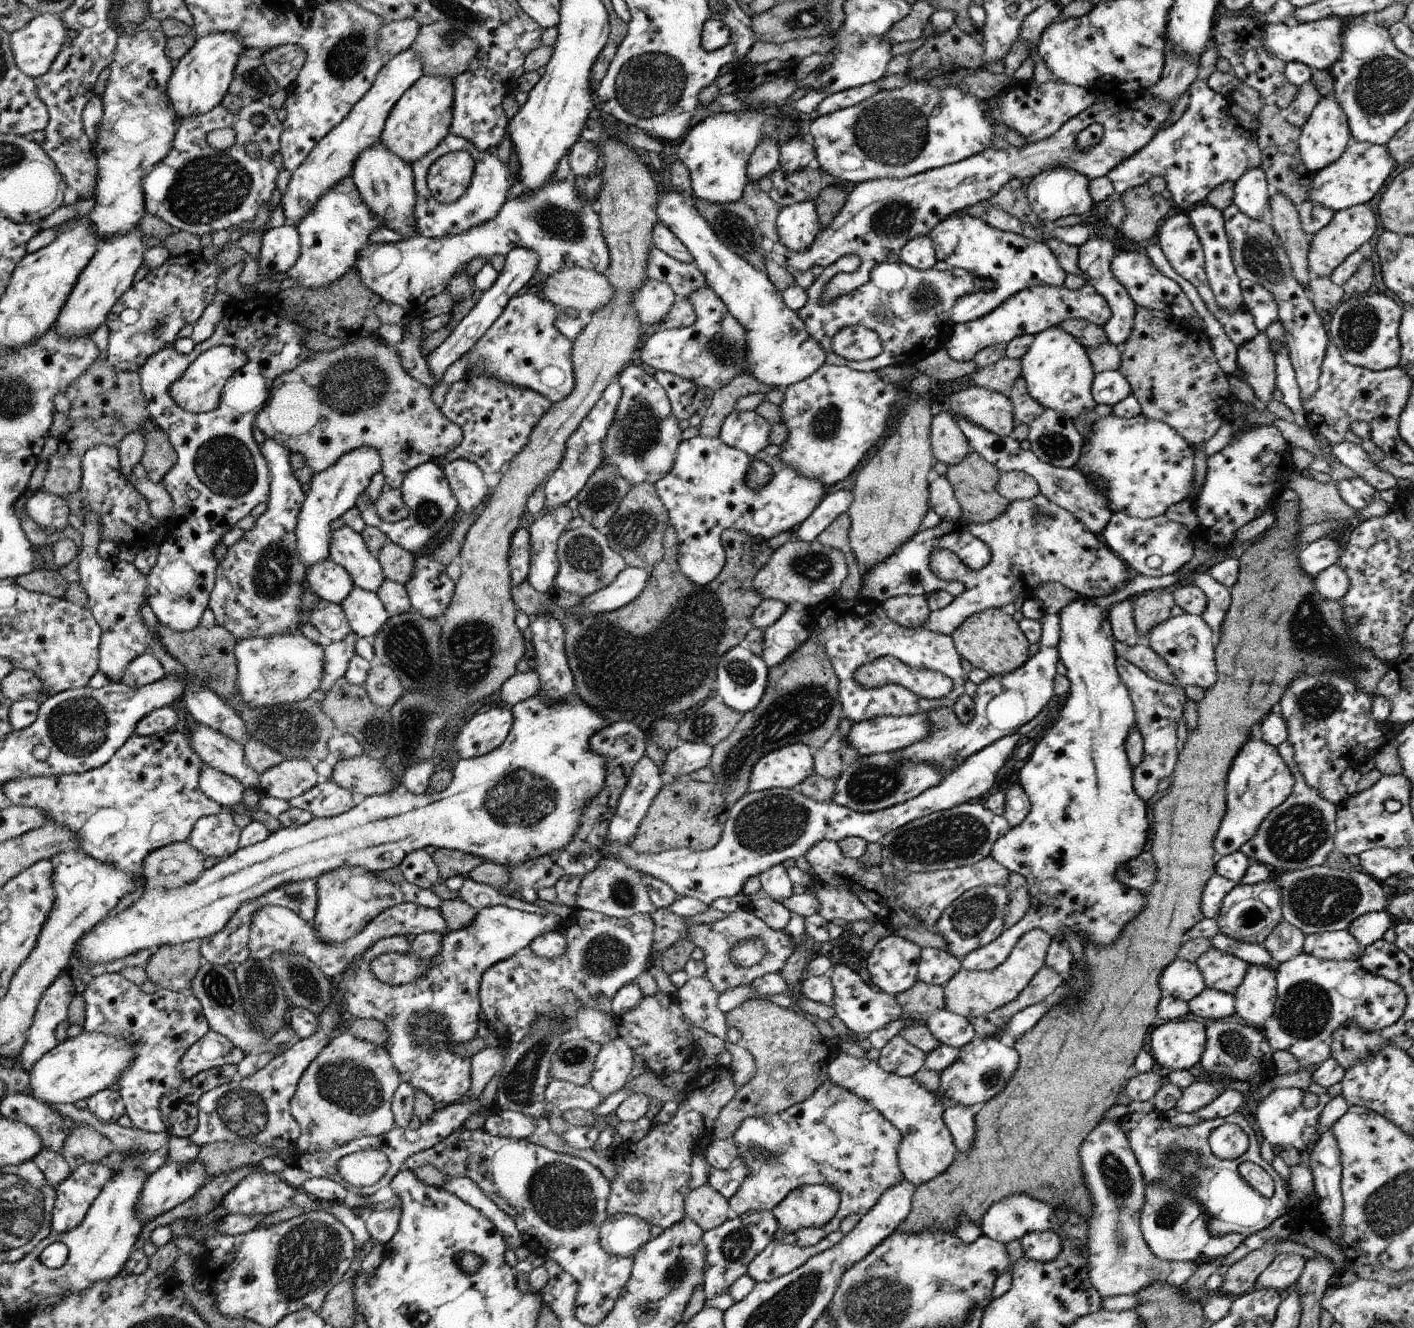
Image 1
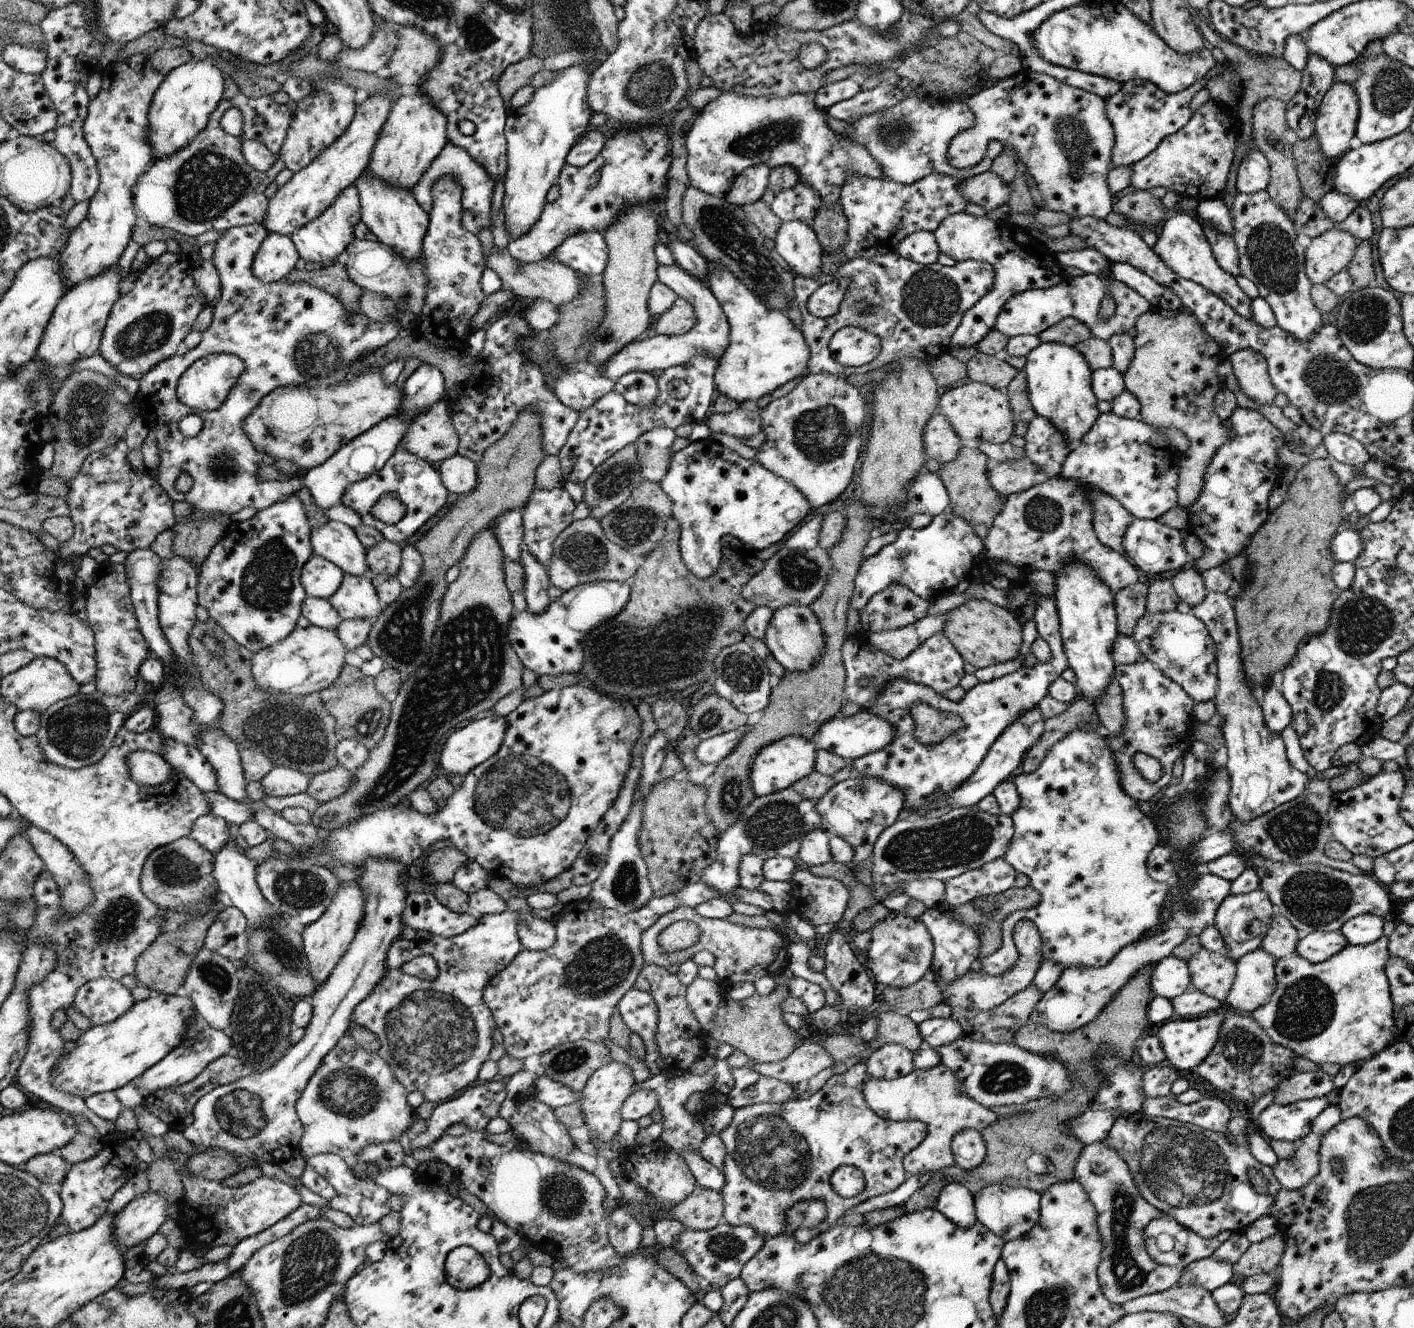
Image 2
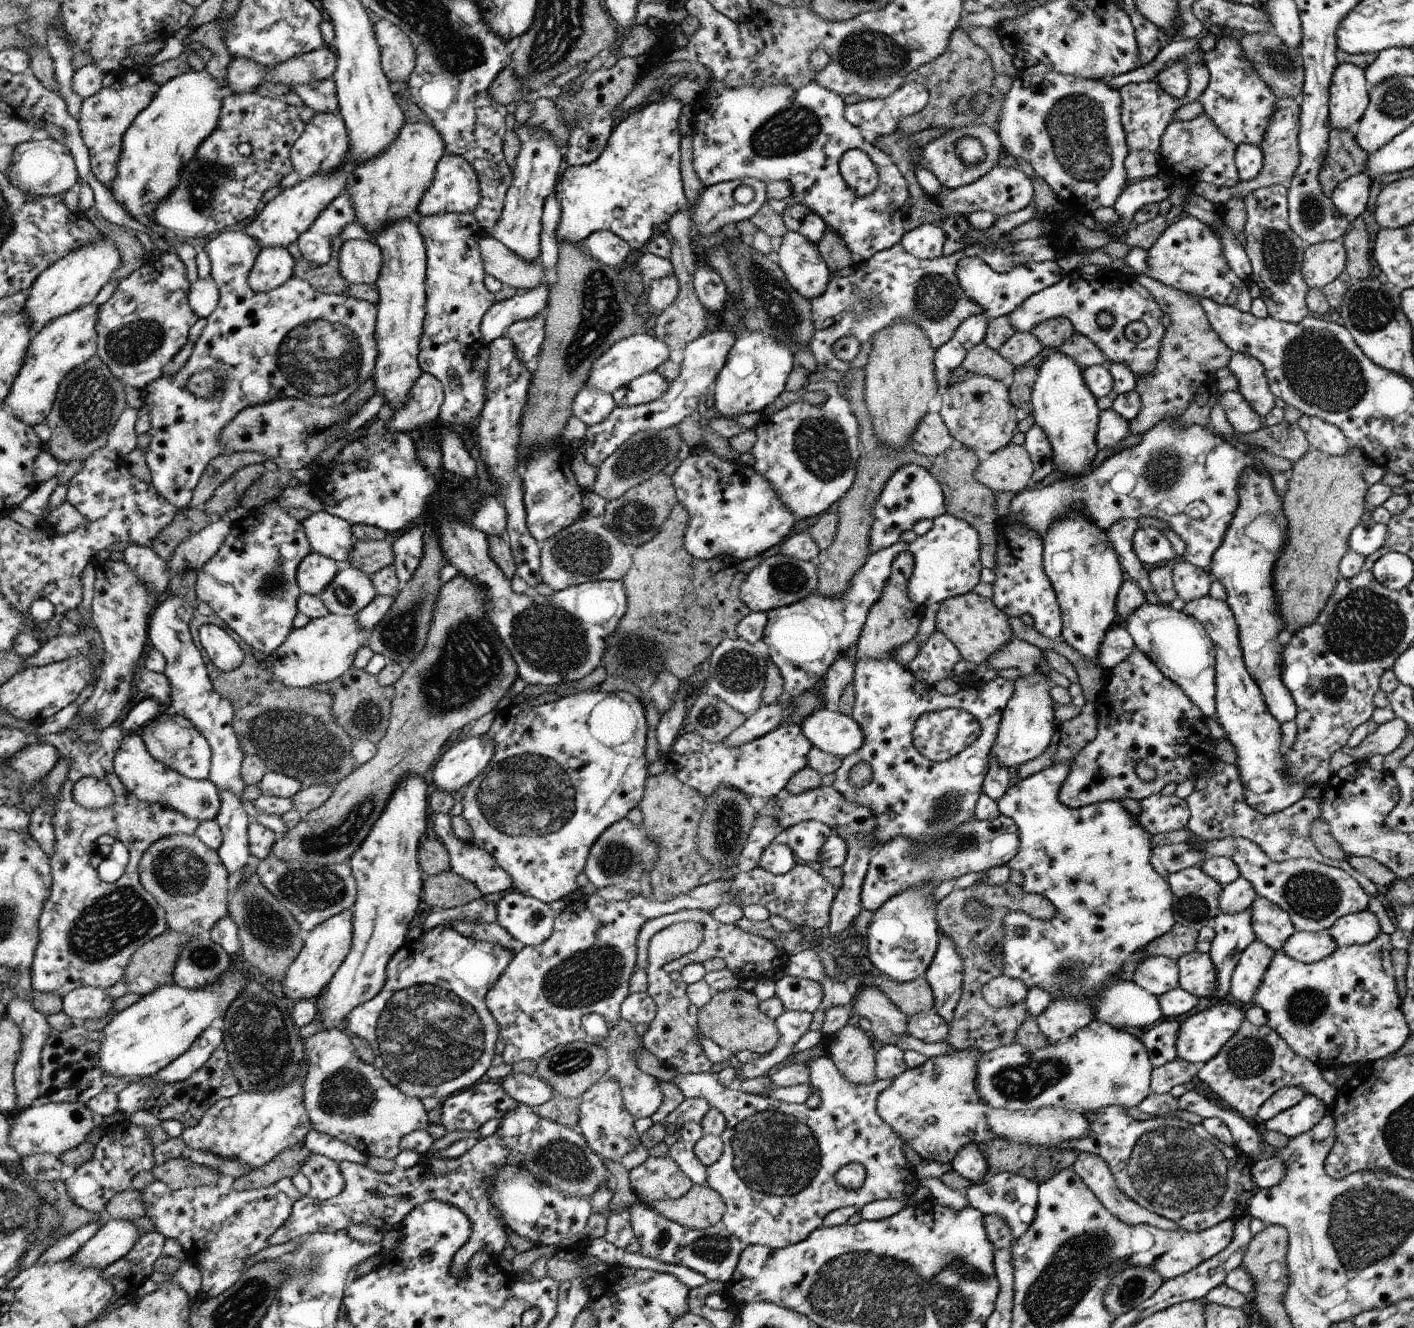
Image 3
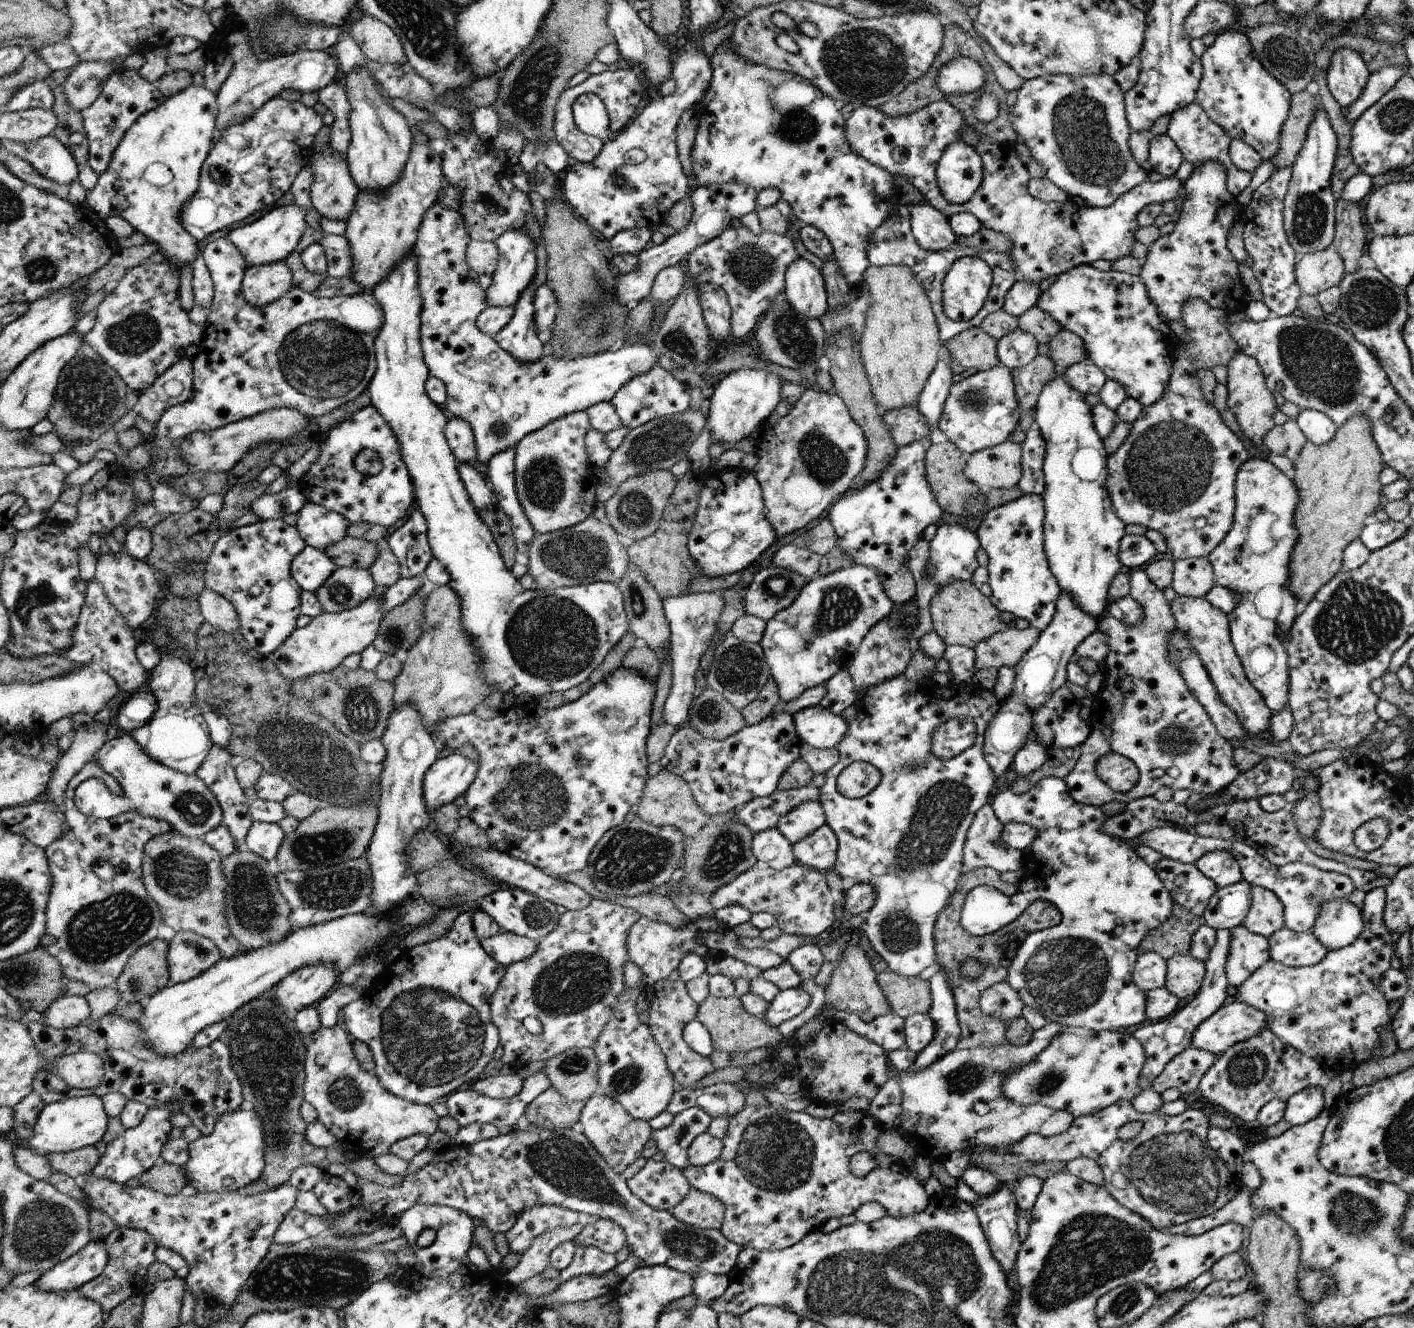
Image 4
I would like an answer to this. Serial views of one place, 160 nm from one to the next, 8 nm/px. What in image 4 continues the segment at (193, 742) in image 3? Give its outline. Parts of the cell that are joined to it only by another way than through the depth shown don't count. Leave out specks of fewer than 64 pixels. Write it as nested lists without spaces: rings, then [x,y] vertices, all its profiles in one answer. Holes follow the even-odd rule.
[[[162,647],[158,650],[161,654],[159,665],[149,671],[149,679],[145,684],[157,700],[157,711],[148,723],[131,731],[130,736],[155,761],[194,775],[214,743],[203,712],[195,703],[195,676],[188,662]]]

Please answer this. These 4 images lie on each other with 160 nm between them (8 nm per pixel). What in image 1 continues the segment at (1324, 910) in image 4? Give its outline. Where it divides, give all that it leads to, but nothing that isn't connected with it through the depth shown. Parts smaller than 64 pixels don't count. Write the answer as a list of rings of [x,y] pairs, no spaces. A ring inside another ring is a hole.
[[[1386,911],[1364,913],[1350,923],[1348,930],[1364,950],[1382,939],[1386,930],[1392,927],[1393,920],[1394,918]]]

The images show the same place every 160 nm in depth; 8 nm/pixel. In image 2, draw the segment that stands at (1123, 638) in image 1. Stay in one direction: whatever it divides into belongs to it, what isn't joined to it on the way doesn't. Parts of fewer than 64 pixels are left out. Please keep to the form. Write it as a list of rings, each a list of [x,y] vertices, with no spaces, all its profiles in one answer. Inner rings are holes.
[[[1143,580],[1125,586],[1115,593],[1115,611],[1119,634],[1132,635],[1136,623],[1147,612],[1146,601],[1149,585]]]

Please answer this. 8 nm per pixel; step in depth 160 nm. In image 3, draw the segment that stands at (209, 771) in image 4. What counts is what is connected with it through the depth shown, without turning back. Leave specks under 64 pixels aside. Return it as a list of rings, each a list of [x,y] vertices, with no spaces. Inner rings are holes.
[[[220,790],[221,812],[215,822],[223,836],[222,846],[217,849],[222,864],[229,874],[240,872],[246,867],[251,855],[249,850],[249,825],[251,820],[242,800],[232,790]]]

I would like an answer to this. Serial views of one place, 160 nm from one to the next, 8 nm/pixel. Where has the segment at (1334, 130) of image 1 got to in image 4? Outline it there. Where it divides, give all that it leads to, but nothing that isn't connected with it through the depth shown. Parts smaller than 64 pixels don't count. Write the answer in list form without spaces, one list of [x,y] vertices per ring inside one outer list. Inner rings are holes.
[[[1350,47],[1337,48],[1327,70],[1328,90],[1342,109],[1362,94],[1371,75],[1362,56]]]

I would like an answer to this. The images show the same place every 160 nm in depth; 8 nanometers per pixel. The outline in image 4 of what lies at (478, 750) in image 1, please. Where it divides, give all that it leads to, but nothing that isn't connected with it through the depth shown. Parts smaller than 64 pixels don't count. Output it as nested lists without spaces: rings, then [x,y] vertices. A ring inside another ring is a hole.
[[[460,752],[438,759],[424,778],[427,810],[436,811],[465,795],[477,778],[478,761],[469,760]]]

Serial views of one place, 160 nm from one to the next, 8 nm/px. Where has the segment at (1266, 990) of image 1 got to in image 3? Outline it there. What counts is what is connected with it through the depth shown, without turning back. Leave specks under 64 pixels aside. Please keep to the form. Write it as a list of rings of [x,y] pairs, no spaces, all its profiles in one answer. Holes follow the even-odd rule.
[[[1255,940],[1244,952],[1231,977],[1228,994],[1249,1008],[1254,1002],[1254,992],[1262,984],[1262,978],[1270,966],[1276,951],[1264,942]]]

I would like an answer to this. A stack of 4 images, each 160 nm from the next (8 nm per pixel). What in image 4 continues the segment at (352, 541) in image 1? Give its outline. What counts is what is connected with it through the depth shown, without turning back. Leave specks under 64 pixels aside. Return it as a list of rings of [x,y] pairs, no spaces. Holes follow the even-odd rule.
[[[306,501],[296,514],[295,527],[308,546],[323,551],[348,534],[350,522],[345,516],[314,501]]]

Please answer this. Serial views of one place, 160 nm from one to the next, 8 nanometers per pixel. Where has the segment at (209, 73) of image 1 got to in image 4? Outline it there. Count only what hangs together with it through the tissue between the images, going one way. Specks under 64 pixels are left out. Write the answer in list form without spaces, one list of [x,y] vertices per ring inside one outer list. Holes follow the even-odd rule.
[[[190,85],[182,92],[165,99],[156,107],[138,119],[116,150],[109,167],[98,177],[96,186],[87,192],[85,202],[102,220],[109,215],[124,218],[134,230],[144,234],[148,243],[158,246],[158,252],[165,255],[172,265],[181,269],[197,260],[202,248],[199,240],[183,227],[181,216],[183,205],[197,194],[201,184],[201,172],[205,160],[210,156],[215,138],[217,113],[217,95],[208,88]]]

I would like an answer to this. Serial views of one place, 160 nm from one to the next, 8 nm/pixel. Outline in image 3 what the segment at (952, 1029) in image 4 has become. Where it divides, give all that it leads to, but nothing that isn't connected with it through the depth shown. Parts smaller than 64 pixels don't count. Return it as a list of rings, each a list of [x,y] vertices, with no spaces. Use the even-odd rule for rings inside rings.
[[[940,933],[937,955],[932,966],[925,973],[933,988],[934,1012],[946,1022],[952,1022],[954,1008],[962,995],[964,960],[948,936]]]

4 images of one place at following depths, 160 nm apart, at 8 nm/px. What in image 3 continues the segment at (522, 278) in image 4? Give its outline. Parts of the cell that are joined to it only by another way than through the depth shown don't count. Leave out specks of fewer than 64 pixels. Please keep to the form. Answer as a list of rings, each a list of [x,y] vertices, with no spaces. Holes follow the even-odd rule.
[[[526,123],[514,129],[514,132],[520,142],[520,150],[512,171],[510,189],[506,192],[505,207],[502,208],[499,222],[495,225],[491,237],[501,241],[522,260],[538,262],[541,256],[541,235],[544,227],[541,221],[544,219],[545,201],[557,190],[565,167],[565,154],[546,130],[528,128]]]

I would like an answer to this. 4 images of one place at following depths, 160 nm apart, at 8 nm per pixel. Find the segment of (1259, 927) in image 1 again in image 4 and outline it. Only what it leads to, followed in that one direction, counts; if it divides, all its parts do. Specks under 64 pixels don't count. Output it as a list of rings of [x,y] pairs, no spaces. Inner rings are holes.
[[[1222,929],[1217,931],[1216,944],[1212,947],[1208,960],[1205,962],[1205,975],[1197,996],[1194,996],[1186,1006],[1176,1009],[1174,1014],[1159,1021],[1146,1022],[1144,1026],[1140,1026],[1133,1032],[1132,1035],[1139,1040],[1145,1052],[1145,1063],[1138,1079],[1141,1090],[1153,1088],[1154,1079],[1164,1070],[1166,1063],[1191,1046],[1192,1035],[1196,1028],[1224,1004],[1224,1000],[1232,990],[1225,973],[1230,939],[1229,930]]]

